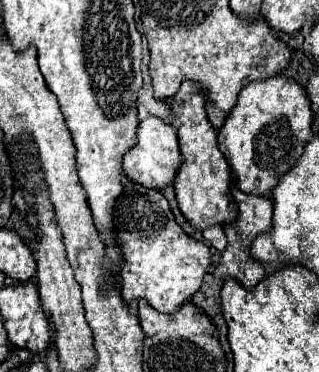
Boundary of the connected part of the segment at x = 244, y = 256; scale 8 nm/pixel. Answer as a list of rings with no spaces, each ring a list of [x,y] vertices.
[[[233,186],[233,198],[237,200],[237,206],[239,206],[239,218],[229,224],[229,226],[223,226],[225,234],[227,234],[227,240],[229,240],[229,246],[225,248],[225,252],[221,254],[221,262],[219,266],[213,270],[213,276],[217,280],[227,280],[227,278],[233,278],[237,280],[243,288],[255,288],[257,282],[263,280],[265,276],[265,268],[263,264],[255,262],[249,254],[249,248],[253,244],[253,240],[265,232],[271,230],[271,218],[273,218],[273,202],[267,200],[267,198],[259,198],[259,196],[253,196],[253,194],[245,194],[241,192],[237,186]]]

